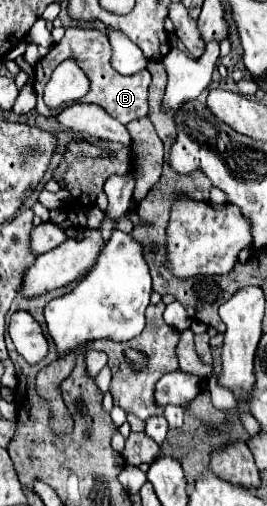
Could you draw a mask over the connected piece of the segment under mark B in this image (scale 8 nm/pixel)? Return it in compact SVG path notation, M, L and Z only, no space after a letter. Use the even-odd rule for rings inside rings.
M67 27L63 39L59 43L55 43L49 53L45 57L41 57L37 63L35 63L35 73L33 73L33 89L37 93L37 113L41 115L47 115L47 117L53 117L55 111L49 109L45 103L43 103L43 89L53 73L53 69L65 61L65 59L75 59L79 69L89 77L90 89L87 94L79 101L83 103L91 103L103 107L113 119L121 121L123 125L127 125L129 121L133 119L141 119L148 114L148 89L151 83L151 75L147 69L141 69L133 75L121 75L117 73L109 59L111 59L111 47L109 47L109 41L107 41L107 35L101 33L99 29L91 29L91 27Z

